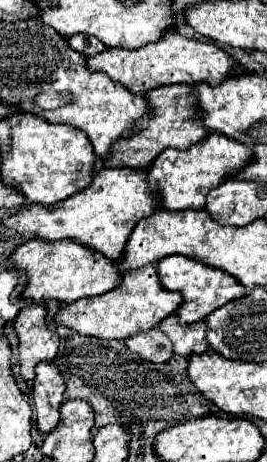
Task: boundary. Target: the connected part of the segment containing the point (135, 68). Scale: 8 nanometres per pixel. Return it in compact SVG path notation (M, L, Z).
M167 31L161 35L159 41L139 47L137 51L125 51L125 49L105 49L103 53L95 53L87 57L87 67L93 73L105 73L115 83L121 83L125 89L129 89L135 95L143 95L149 89L161 87L161 85L173 85L173 83L197 83L207 81L209 85L219 85L225 77L233 75L235 61L217 45L195 41L181 37L179 33Z

